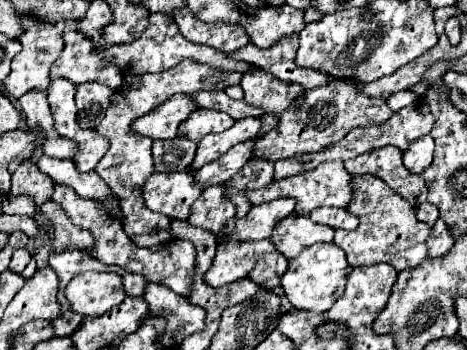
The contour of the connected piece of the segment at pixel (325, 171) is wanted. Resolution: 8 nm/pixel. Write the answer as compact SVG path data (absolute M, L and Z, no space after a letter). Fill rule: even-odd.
M335 160L335 162L325 162L319 164L315 170L303 172L299 176L291 176L291 178L283 178L283 180L273 180L271 184L267 184L261 190L253 190L249 192L249 200L251 204L263 204L275 198L295 198L297 206L295 206L295 214L309 214L315 208L321 206L337 206L337 208L347 208L349 200L351 200L351 186L349 186L351 176L345 172L343 162Z

